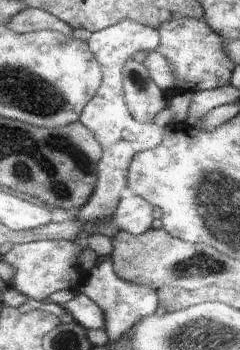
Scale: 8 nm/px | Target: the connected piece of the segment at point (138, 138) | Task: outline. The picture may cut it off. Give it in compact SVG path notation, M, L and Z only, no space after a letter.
M122 19L105 29L94 31L87 40L92 54L100 65L103 79L98 92L90 98L88 104L82 110L80 122L84 124L102 147L102 156L97 164L97 183L91 197L84 206L76 213L78 222L84 228L75 238L79 250L87 248L87 238L92 231L92 222L104 220L108 228L108 223L112 222L113 210L120 200L120 192L126 188L129 166L132 159L140 151L145 151L162 142L164 128L138 122L128 112L123 95L123 74L122 69L126 61L132 60L135 52L156 51L160 44L159 32L157 29L141 25L130 19Z

